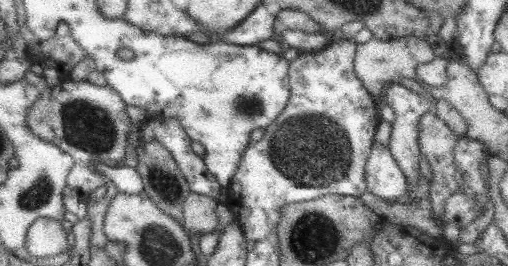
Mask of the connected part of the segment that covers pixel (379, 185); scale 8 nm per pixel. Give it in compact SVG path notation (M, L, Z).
M371 145L364 168L366 191L391 202L405 198L408 181L384 145Z

